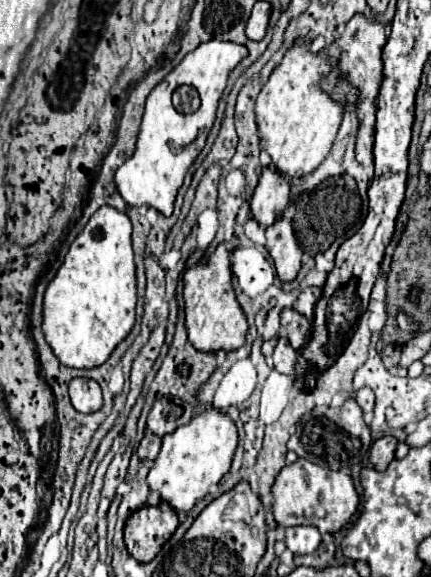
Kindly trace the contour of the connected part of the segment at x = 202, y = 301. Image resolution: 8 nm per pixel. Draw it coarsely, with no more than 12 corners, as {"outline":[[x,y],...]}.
{"outline":[[219,244],[183,276],[187,334],[201,352],[245,344],[231,260]]}

